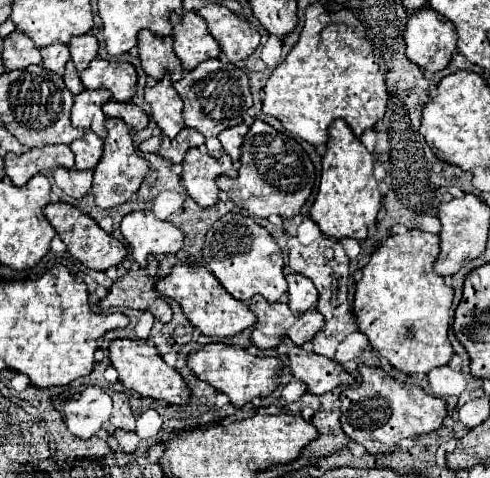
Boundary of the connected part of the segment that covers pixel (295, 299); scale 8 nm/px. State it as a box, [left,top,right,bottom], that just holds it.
[287,274,319,312]

